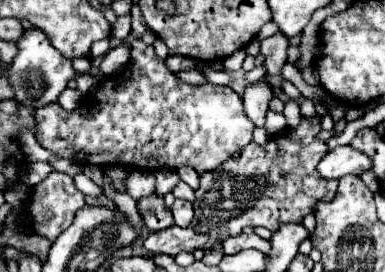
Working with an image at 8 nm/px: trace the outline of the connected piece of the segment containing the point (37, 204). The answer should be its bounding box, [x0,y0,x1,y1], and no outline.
[23,172,84,242]

